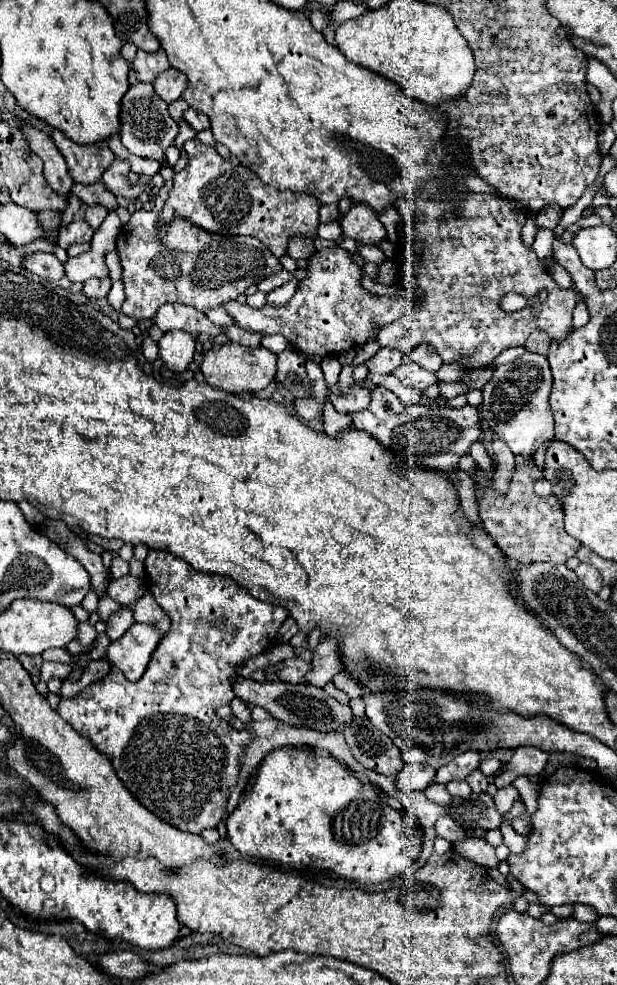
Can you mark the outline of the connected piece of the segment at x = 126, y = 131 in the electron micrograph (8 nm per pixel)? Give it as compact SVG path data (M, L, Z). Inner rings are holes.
M133 83L123 97L121 107L121 141L123 145L141 157L149 157L161 161L165 157L165 149L173 145L177 137L177 123L169 117L167 103L155 95L151 83Z

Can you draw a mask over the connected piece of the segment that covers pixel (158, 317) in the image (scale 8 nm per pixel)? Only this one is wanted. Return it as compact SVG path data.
M163 305L155 313L153 321L161 331L173 331L173 329L187 331L199 343L211 341L223 333L223 327L211 323L205 313L189 305Z

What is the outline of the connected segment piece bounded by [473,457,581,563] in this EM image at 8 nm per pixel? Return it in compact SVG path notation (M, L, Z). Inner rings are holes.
M515 457L515 471L511 475L511 485L505 495L493 489L493 473L485 473L477 465L477 473L473 475L479 517L485 531L493 537L497 547L517 563L565 563L569 557L577 553L581 543L573 539L563 529L563 507L555 495L537 495L533 485L537 479L545 479L543 469L535 463L525 463L525 459Z

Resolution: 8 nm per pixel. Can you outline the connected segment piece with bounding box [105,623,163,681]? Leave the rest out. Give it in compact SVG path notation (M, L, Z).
M135 623L121 639L109 643L105 657L113 667L121 669L129 681L137 681L145 673L151 653L161 637L163 633L159 629Z

